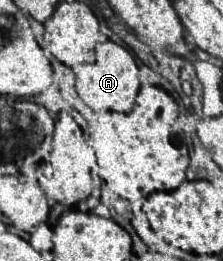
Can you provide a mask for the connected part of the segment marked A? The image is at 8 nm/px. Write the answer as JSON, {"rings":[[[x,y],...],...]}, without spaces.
{"rings":[[[100,42],[96,46],[96,62],[80,66],[76,74],[76,90],[78,96],[84,104],[88,104],[94,112],[98,110],[114,110],[114,112],[124,112],[132,110],[136,102],[136,94],[140,90],[140,80],[138,80],[138,66],[134,56],[120,44],[116,42]]]}

